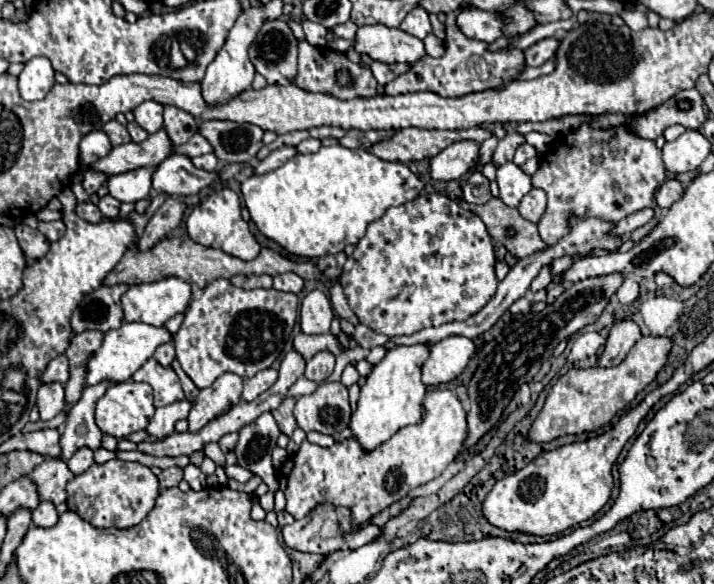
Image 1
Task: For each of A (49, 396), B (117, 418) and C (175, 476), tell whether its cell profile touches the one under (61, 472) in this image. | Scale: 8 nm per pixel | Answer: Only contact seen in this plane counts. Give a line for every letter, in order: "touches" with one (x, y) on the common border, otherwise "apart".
A: apart
B: apart
C: apart

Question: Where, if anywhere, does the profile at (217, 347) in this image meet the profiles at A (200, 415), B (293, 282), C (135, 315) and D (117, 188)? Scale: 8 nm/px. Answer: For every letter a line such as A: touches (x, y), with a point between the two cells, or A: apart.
A: touches (220, 375)
B: touches (285, 291)
C: touches (188, 304)
D: apart

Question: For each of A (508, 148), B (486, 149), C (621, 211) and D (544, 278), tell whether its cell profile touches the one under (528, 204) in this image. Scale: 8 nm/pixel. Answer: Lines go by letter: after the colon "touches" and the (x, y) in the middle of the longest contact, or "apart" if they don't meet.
A: apart
B: apart
C: touches (546, 200)
D: apart

